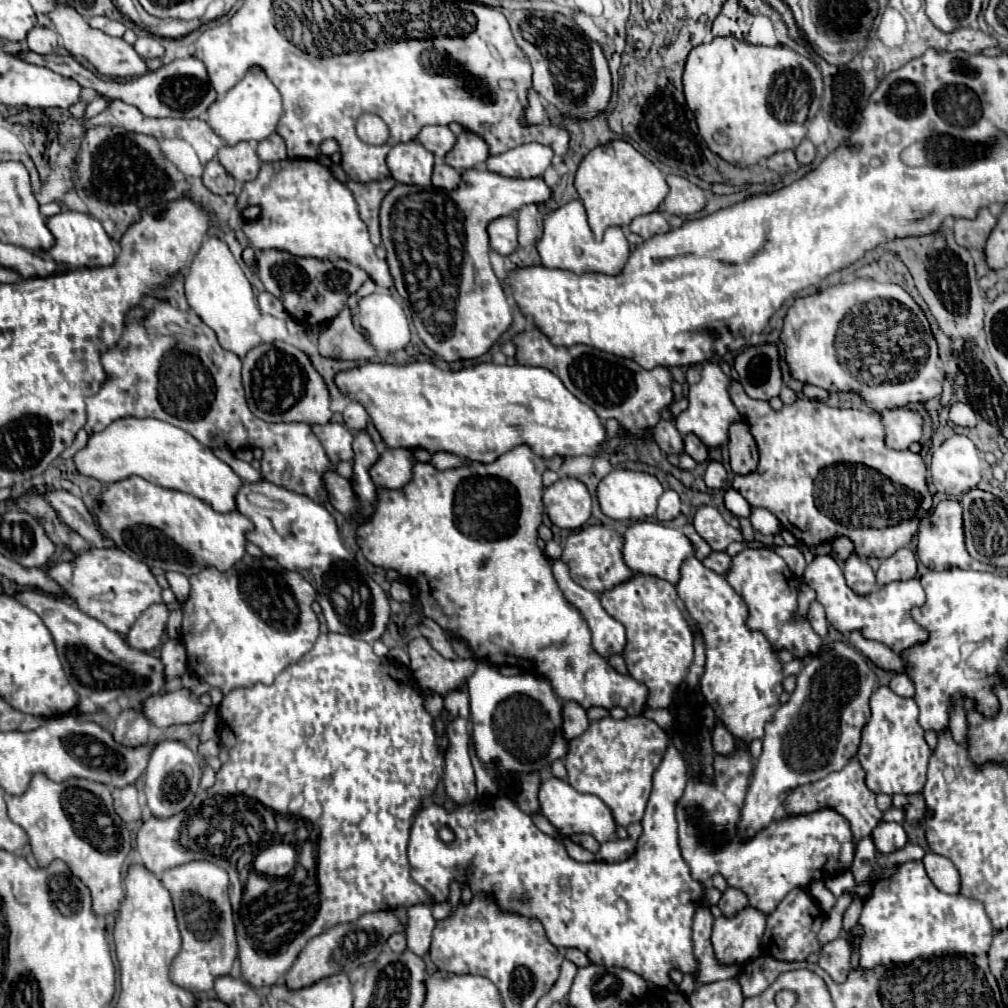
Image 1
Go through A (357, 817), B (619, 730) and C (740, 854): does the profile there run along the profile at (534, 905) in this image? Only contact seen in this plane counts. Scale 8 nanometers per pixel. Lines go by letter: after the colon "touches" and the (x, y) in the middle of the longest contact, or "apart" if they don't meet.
A: touches (408, 859)
B: touches (652, 781)
C: touches (678, 841)

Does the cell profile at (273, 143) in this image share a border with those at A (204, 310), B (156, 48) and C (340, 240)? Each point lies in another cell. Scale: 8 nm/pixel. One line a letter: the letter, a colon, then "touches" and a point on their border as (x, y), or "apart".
A: apart
B: apart
C: touches (274, 161)

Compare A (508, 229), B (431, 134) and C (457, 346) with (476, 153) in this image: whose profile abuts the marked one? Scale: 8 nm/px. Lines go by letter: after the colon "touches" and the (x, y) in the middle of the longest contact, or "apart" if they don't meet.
A: apart
B: touches (450, 149)
C: touches (469, 168)

